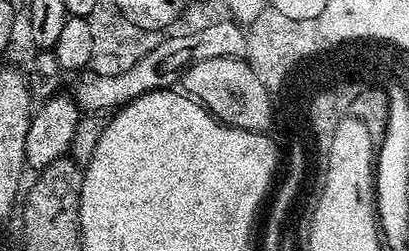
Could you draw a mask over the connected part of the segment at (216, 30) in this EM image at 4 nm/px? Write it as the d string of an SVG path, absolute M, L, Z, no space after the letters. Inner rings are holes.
M214 19L209 25L204 25L185 37L165 36L152 51L145 57L138 58L122 75L113 77L93 71L85 72L81 76L85 77L76 85L75 103L84 113L104 115L127 105L144 93L152 93L155 89L172 89L175 81L177 84L183 78L184 72L194 63L202 63L202 59L226 59L231 53L248 54L245 37L247 36L238 33L232 25L225 25L220 19Z

